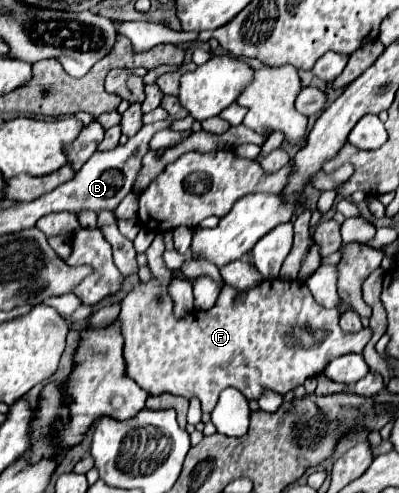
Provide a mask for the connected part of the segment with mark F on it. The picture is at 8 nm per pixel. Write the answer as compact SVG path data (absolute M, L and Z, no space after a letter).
M156 235L156 239L146 251L152 279L148 283L138 283L122 299L122 311L118 317L122 323L122 335L126 343L126 375L132 377L148 395L170 393L186 399L196 397L200 399L202 413L212 413L218 395L226 387L238 389L248 401L258 401L264 391L286 395L298 385L304 385L308 377L320 375L332 359L348 353L362 353L364 345L372 335L370 327L362 329L360 333L342 333L338 325L338 309L324 309L322 305L318 305L306 283L298 283L298 279L268 279L246 291L238 291L236 287L226 285L226 297L220 297L218 305L214 305L210 313L190 311L182 319L176 319L172 311L174 301L168 293L168 285L174 279L174 271L166 267L162 253L164 241L162 235Z

